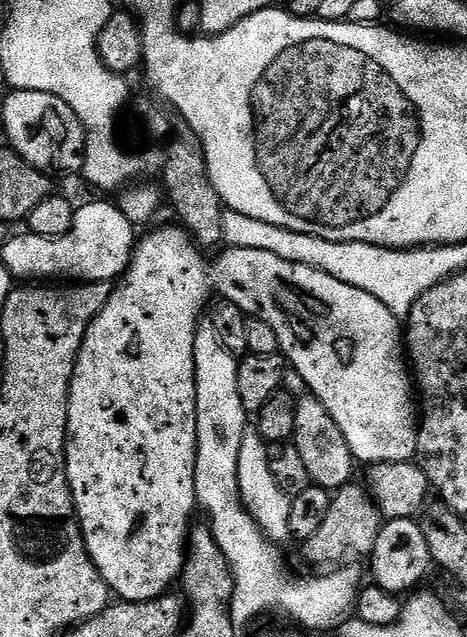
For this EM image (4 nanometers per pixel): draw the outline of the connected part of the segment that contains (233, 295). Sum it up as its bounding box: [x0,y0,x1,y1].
[65,225,419,603]

